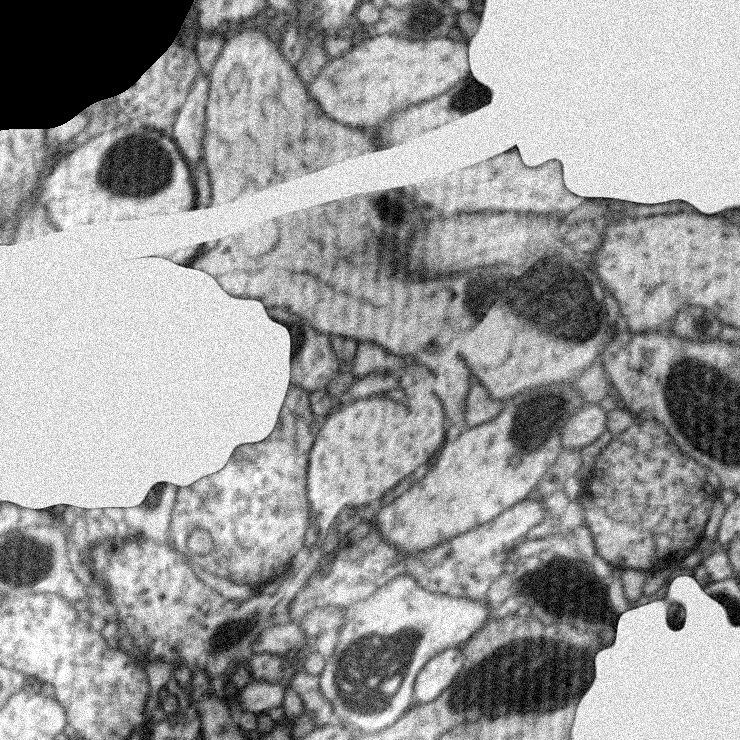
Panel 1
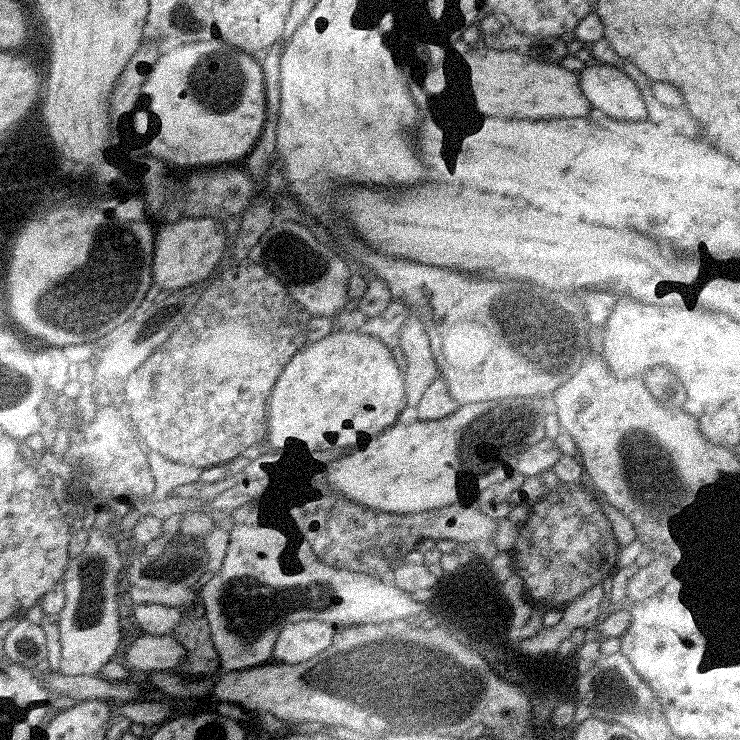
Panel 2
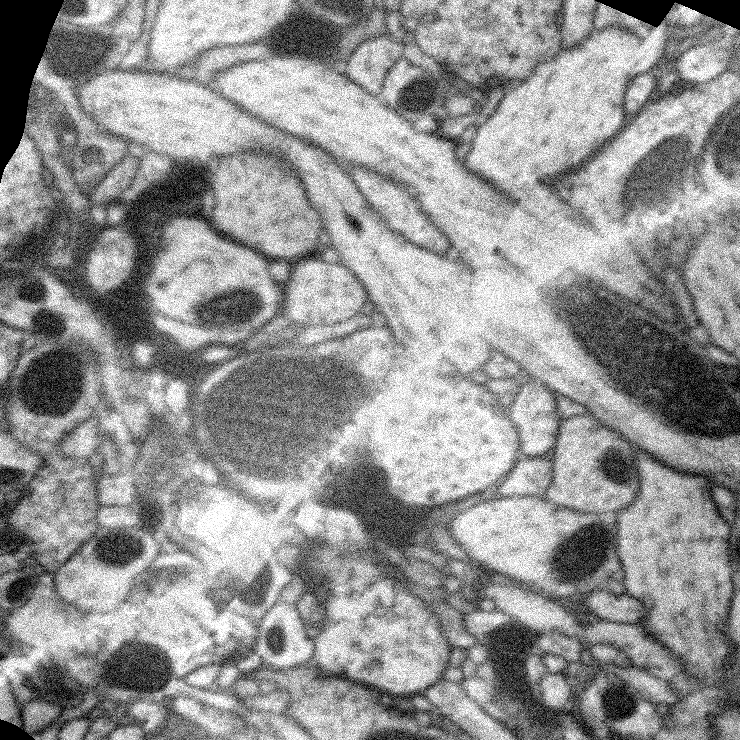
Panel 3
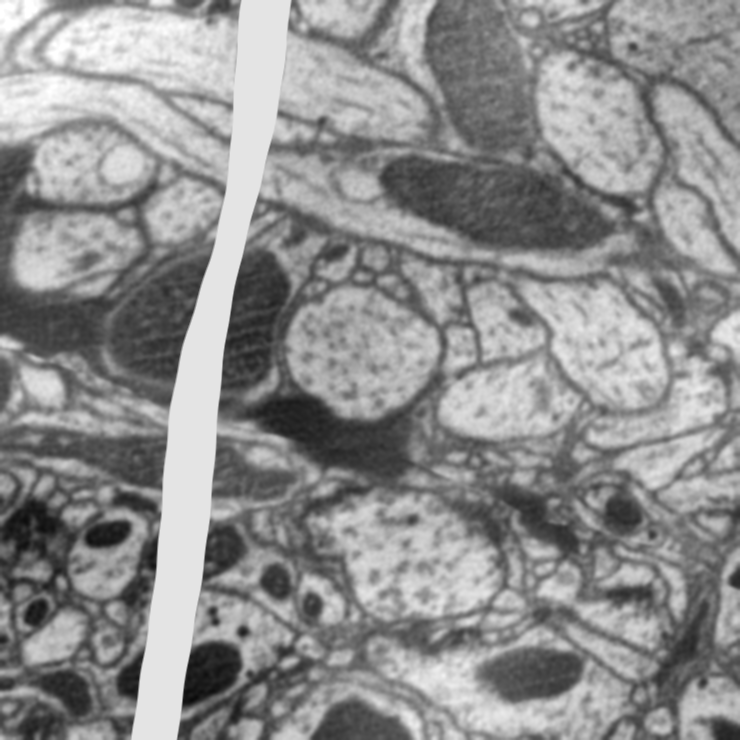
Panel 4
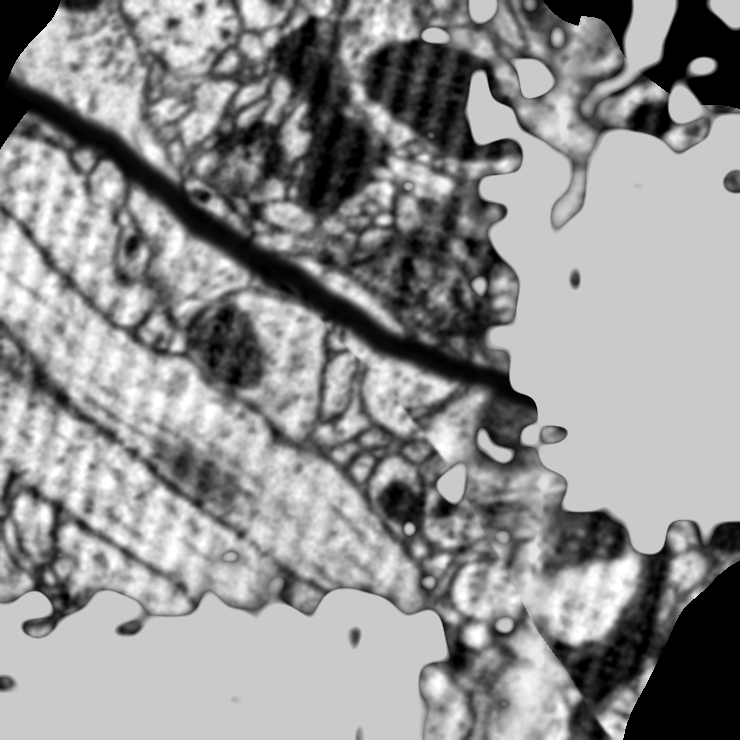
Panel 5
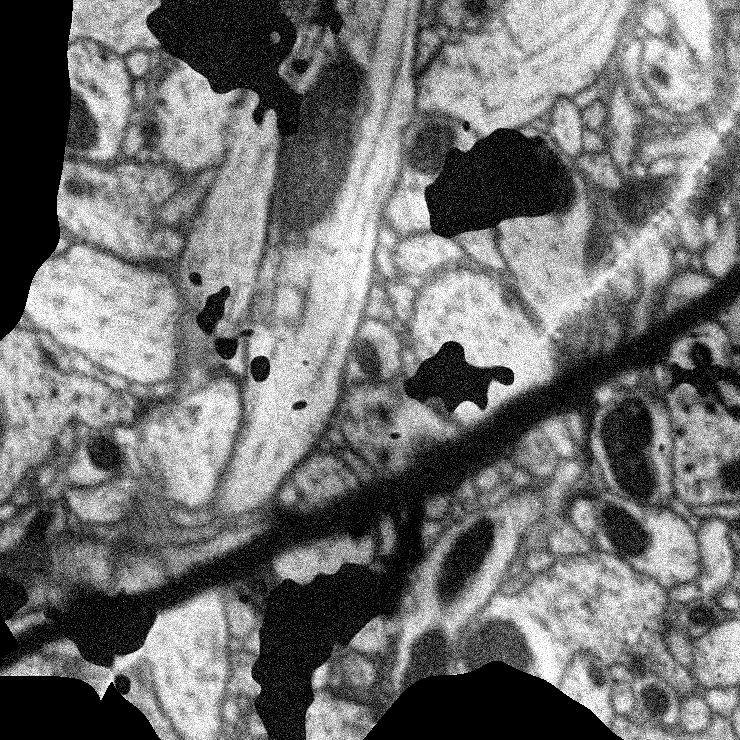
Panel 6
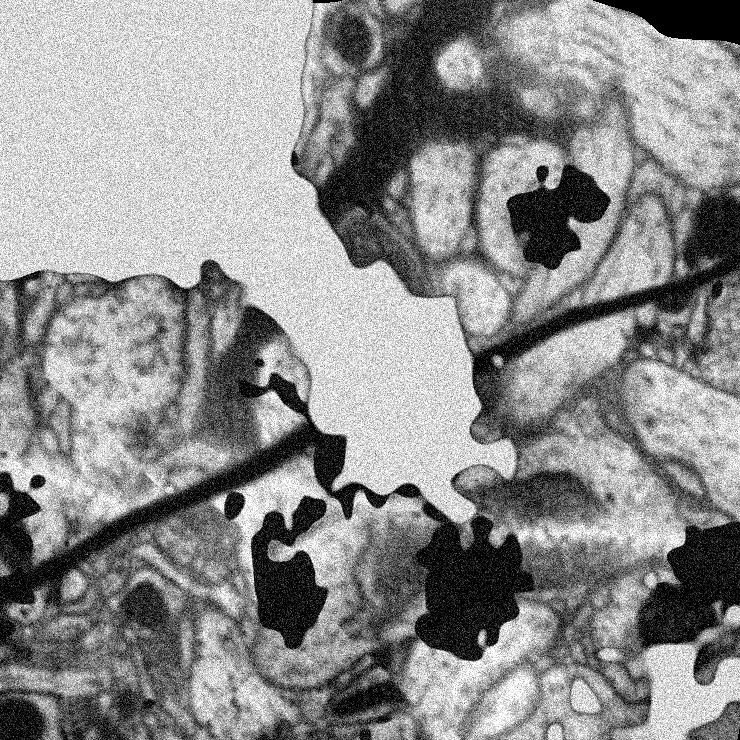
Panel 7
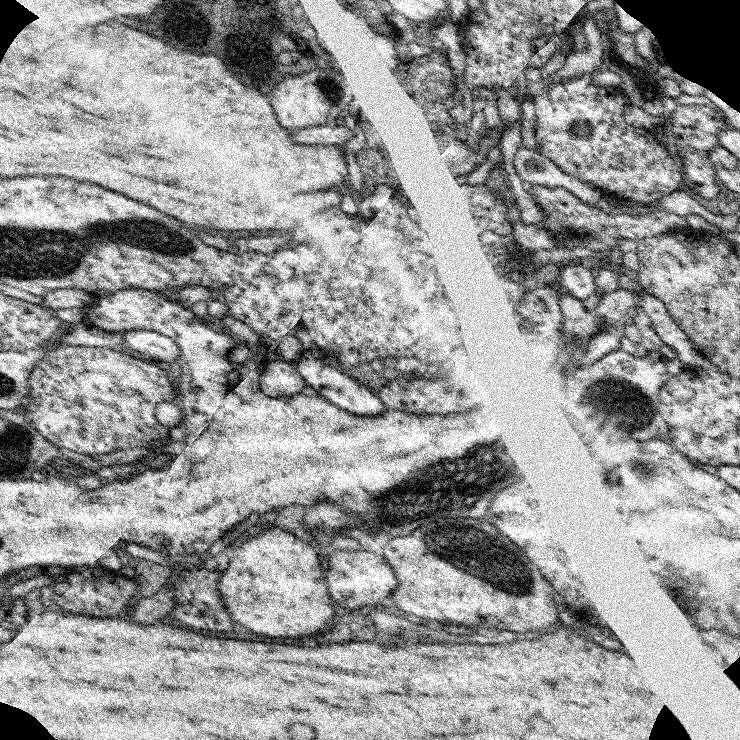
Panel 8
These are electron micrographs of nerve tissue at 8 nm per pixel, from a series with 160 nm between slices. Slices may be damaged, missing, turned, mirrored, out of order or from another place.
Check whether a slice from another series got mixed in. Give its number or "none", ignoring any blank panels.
8

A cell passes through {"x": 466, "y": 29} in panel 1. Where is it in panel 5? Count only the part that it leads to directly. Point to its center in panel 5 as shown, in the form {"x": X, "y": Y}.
{"x": 36, "y": 520}

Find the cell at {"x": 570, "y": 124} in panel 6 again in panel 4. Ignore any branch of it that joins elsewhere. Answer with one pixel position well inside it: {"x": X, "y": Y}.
{"x": 698, "y": 396}

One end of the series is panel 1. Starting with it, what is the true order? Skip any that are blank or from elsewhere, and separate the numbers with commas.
1, 2, 5, 6, 3, 4, 7

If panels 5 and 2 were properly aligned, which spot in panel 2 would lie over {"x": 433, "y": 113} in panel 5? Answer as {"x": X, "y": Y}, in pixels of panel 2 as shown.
{"x": 424, "y": 666}

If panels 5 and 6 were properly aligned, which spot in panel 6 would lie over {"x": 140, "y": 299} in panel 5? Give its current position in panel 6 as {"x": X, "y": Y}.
{"x": 448, "y": 38}

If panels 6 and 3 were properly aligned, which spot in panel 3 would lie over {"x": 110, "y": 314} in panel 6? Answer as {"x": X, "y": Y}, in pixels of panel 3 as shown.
{"x": 533, "y": 154}

